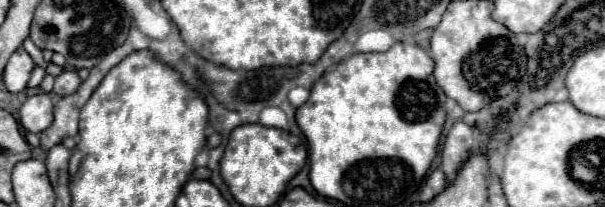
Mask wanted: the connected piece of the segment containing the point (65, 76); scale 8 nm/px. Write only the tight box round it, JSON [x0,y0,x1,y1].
[54,71,80,97]

